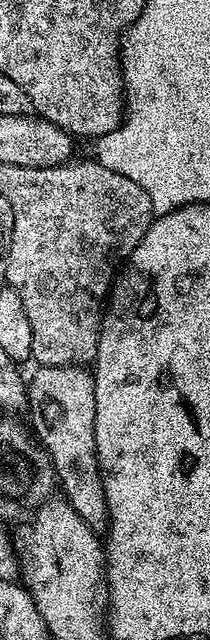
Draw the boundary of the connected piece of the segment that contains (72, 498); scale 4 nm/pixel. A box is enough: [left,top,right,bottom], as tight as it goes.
[26,364,108,534]

